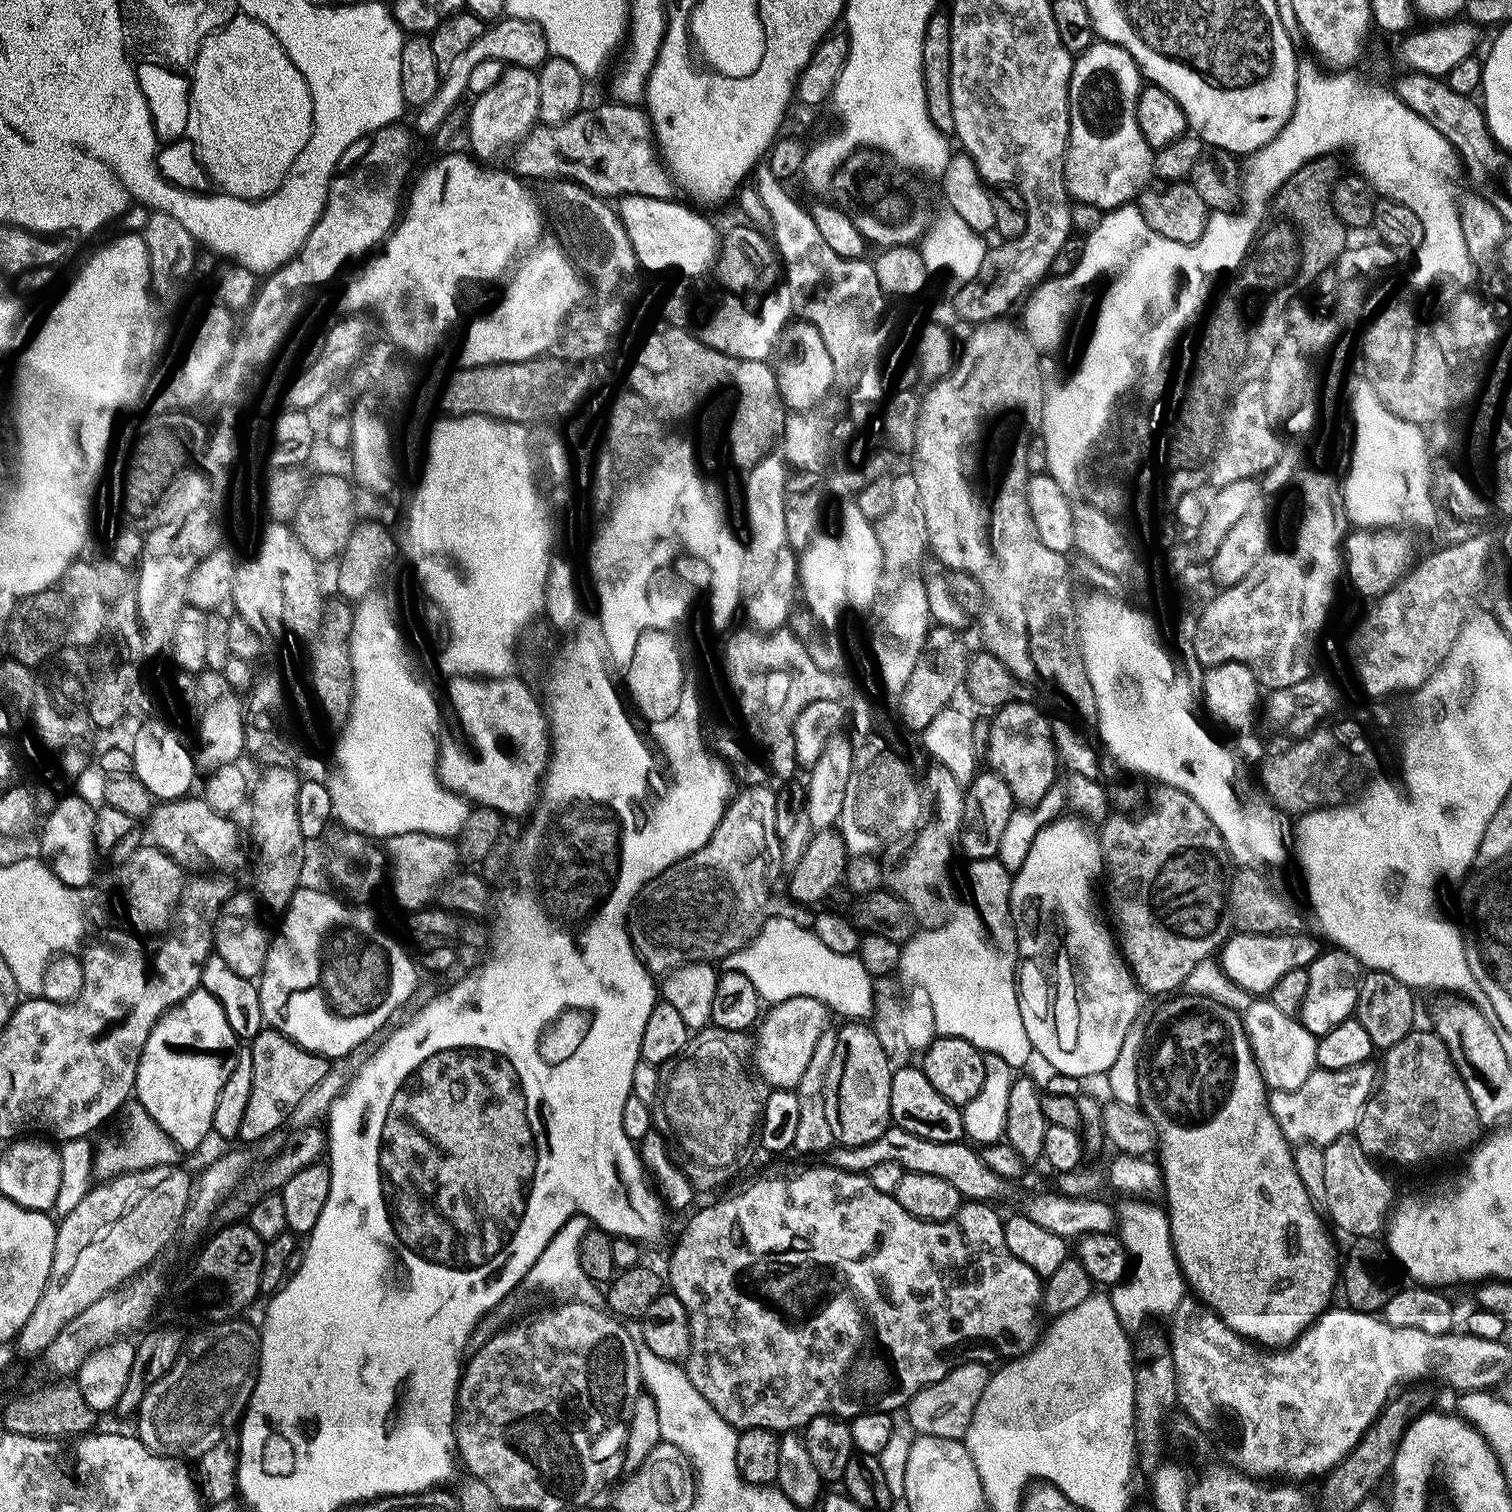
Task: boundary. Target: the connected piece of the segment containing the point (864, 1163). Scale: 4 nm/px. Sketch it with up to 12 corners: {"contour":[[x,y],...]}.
{"contour":[[895,1126],[831,1167],[867,1175],[883,1163],[942,1178],[963,1199],[989,1203],[1003,1177],[975,1147],[918,1138]]}

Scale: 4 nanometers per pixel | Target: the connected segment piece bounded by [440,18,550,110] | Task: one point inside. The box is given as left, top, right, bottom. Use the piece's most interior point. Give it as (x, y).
(517, 43)

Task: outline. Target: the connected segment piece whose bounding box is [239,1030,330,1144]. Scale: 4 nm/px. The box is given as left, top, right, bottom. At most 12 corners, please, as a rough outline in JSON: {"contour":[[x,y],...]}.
{"contour":[[281,1032],[251,1041],[239,1139],[272,1135],[330,1075]]}

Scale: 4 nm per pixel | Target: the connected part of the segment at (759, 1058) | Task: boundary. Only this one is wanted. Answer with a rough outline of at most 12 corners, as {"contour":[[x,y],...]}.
{"contour":[[791,998],[759,1025],[755,1071],[772,1090],[808,1076],[829,1008]]}

